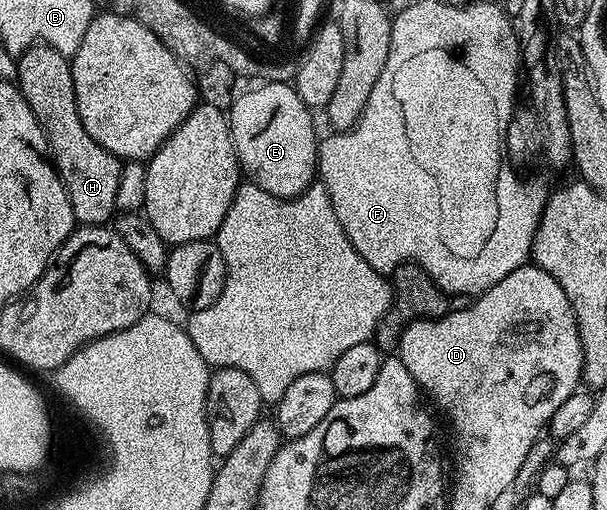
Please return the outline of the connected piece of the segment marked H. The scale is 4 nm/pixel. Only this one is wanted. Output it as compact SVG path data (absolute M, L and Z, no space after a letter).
M33 45L18 58L17 84L47 136L50 156L69 195L76 222L80 226L107 225L117 213L117 183L123 165L120 158L105 151L105 147L85 131L85 123L81 123L77 111L70 60L49 45Z

